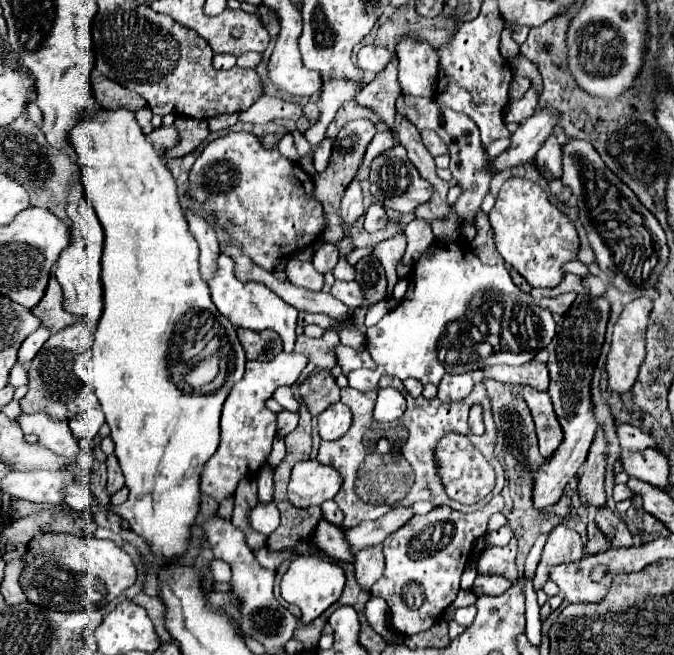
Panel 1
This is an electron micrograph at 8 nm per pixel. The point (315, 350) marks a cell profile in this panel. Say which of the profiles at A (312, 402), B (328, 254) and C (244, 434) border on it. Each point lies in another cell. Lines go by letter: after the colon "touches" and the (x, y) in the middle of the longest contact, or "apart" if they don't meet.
A: touches (320, 367)
B: apart
C: touches (303, 355)

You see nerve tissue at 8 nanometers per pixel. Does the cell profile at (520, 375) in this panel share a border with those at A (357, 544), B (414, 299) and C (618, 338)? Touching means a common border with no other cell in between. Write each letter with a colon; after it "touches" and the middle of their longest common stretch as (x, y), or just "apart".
A: apart
B: touches (507, 364)
C: apart

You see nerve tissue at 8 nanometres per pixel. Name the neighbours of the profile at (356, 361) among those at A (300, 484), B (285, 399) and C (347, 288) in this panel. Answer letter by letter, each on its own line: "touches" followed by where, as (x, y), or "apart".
A: apart
B: apart
C: apart

